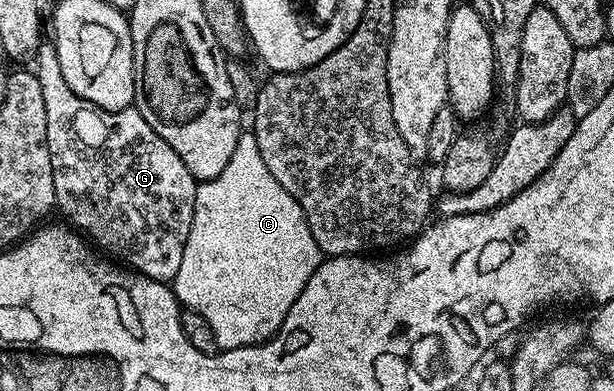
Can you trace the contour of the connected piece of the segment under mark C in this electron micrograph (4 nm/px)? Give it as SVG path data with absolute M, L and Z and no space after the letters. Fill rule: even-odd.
M240 134L237 149L233 149L233 157L229 157L229 165L225 165L225 169L221 169L221 173L217 177L202 180L196 186L193 225L189 229L189 237L185 241L185 253L181 253L181 269L177 269L173 280L176 299L184 308L201 313L201 317L205 317L205 321L209 321L209 329L213 329L213 337L217 337L217 345L220 349L249 347L256 343L266 343L271 336L278 333L281 321L285 321L293 301L297 301L297 297L301 297L301 289L305 289L309 277L319 268L320 262L321 252L317 241L313 241L313 233L309 233L309 225L301 205L297 205L295 198L289 193L285 193L285 189L281 189L277 177L273 177L269 173L265 161L261 161L261 153L257 149L254 134Z

